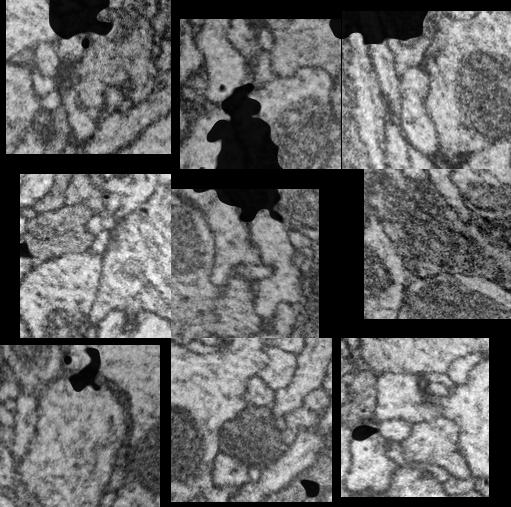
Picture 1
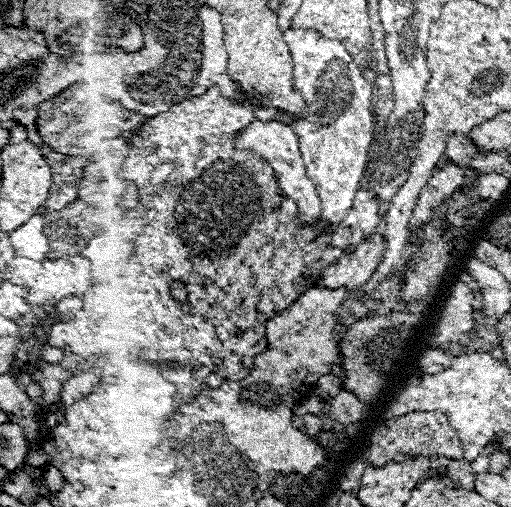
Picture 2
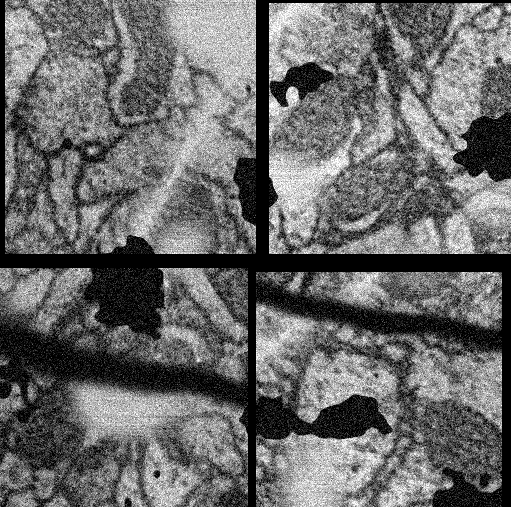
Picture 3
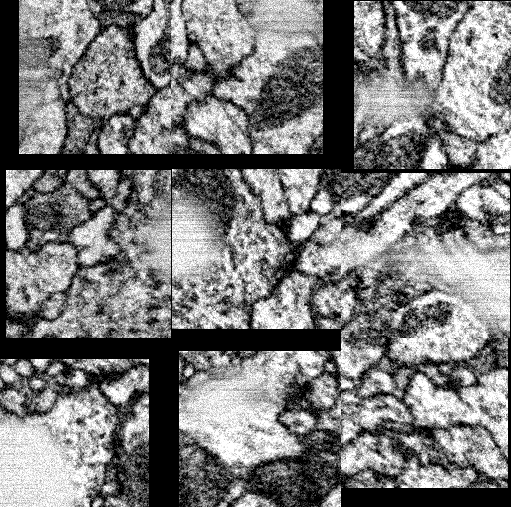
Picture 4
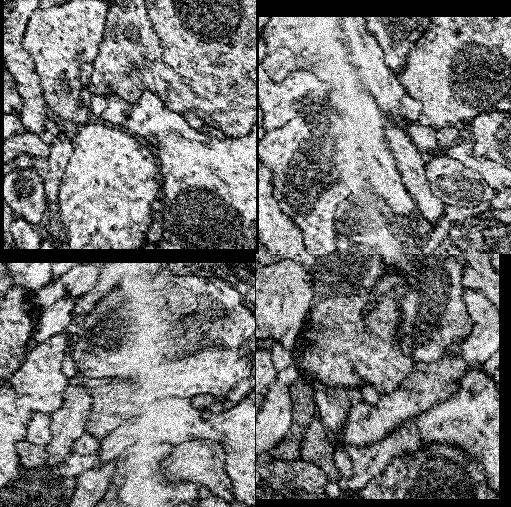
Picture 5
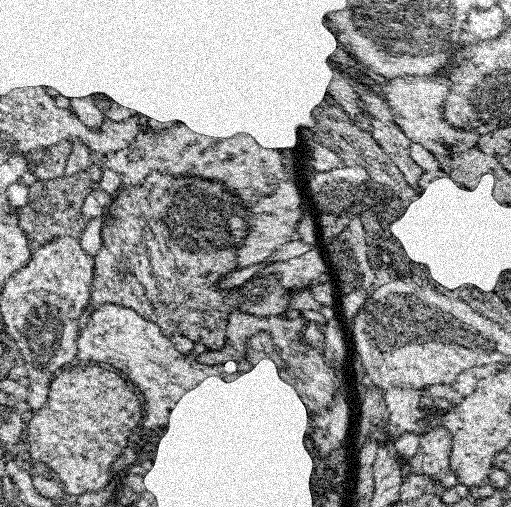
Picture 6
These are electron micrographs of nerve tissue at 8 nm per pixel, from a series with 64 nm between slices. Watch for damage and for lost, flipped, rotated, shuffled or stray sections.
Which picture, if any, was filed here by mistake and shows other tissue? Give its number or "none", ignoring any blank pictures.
none

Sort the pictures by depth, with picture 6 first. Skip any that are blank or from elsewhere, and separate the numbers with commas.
6, 1, 5, 3, 4, 2

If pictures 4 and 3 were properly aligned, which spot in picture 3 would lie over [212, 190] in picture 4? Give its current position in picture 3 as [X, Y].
[195, 216]

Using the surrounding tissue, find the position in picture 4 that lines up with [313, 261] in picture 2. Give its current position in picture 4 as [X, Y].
[286, 250]

